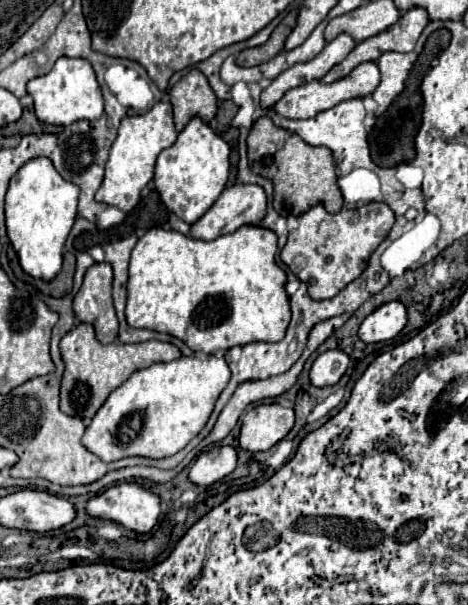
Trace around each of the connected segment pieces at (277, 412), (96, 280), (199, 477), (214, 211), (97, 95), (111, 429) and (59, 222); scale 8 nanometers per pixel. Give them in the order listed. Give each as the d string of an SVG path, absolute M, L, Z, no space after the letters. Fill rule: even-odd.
M269 403L255 405L243 415L239 443L247 451L269 451L293 427L293 409Z
M93 263L87 269L81 289L73 299L73 313L79 321L91 323L101 343L117 339L117 315L111 299L111 265Z
M213 447L197 457L189 469L189 479L195 485L211 485L229 475L237 465L237 453L233 447Z
M233 185L223 189L223 193L219 195L219 199L213 203L213 207L191 225L189 237L193 239L217 239L225 233L233 233L243 225L257 225L263 215L265 215L265 207L267 207L267 197L265 191L259 185Z
M59 57L47 75L35 77L27 83L27 91L33 97L35 115L41 123L71 125L79 119L99 119L103 115L103 95L97 83L95 71L87 59Z
M221 355L179 357L169 363L153 363L147 369L135 371L121 387L111 391L107 401L95 413L91 425L85 429L81 443L103 461L117 461L123 457L165 459L181 451L207 423L217 397L229 381L229 367Z
M35 157L27 161L13 177L5 197L7 235L19 257L25 273L31 277L51 281L63 261L63 245L75 223L79 187L67 183L47 157Z

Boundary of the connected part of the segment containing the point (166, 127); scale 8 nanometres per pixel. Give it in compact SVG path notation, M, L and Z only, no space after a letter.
M157 101L147 113L125 117L119 127L119 135L109 151L109 161L105 165L105 179L95 193L95 199L121 211L129 213L139 203L141 189L153 179L153 167L157 155L171 147L177 139L177 131L173 125L171 105L167 101Z

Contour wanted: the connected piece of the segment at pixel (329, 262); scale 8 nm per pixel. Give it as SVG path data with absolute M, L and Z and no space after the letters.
M367 203L355 211L341 209L335 215L315 205L299 217L299 227L289 233L281 261L307 285L313 299L331 299L363 273L369 255L387 237L393 223L395 215L385 203Z

